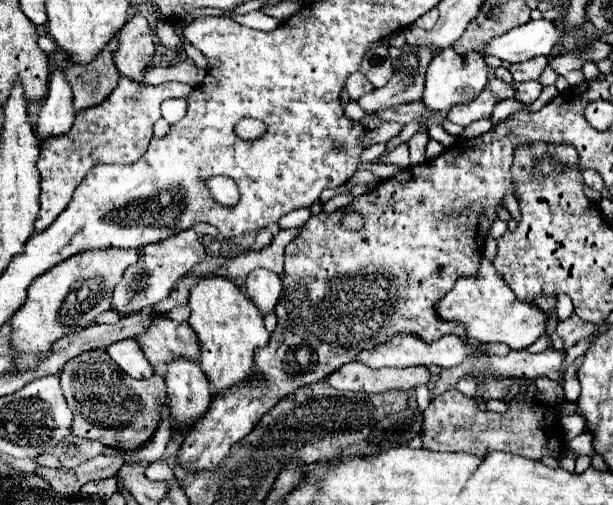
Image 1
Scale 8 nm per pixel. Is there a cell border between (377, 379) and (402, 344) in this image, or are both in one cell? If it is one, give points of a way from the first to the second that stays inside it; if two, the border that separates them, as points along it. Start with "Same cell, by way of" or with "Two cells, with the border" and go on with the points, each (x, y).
Two cells, with the border (356, 361), (361, 362), (361, 365), (368, 366), (369, 369), (374, 370), (384, 369), (385, 367), (402, 369), (421, 365), (428, 367)

